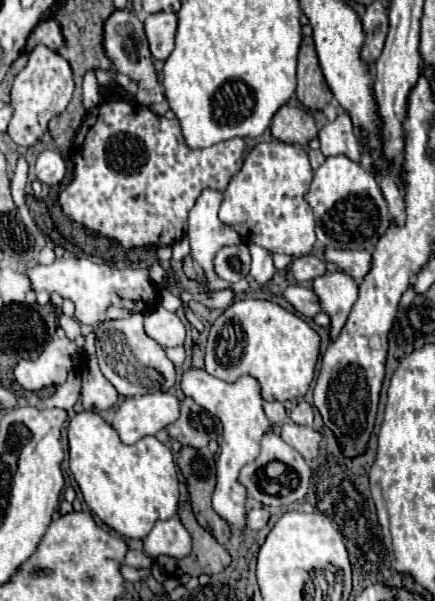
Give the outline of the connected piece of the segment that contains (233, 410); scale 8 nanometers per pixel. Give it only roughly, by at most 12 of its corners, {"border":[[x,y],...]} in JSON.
{"border":[[205,369],[181,389],[217,415],[223,439],[213,509],[245,525],[239,469],[259,455],[271,423],[255,377],[225,383]]}

